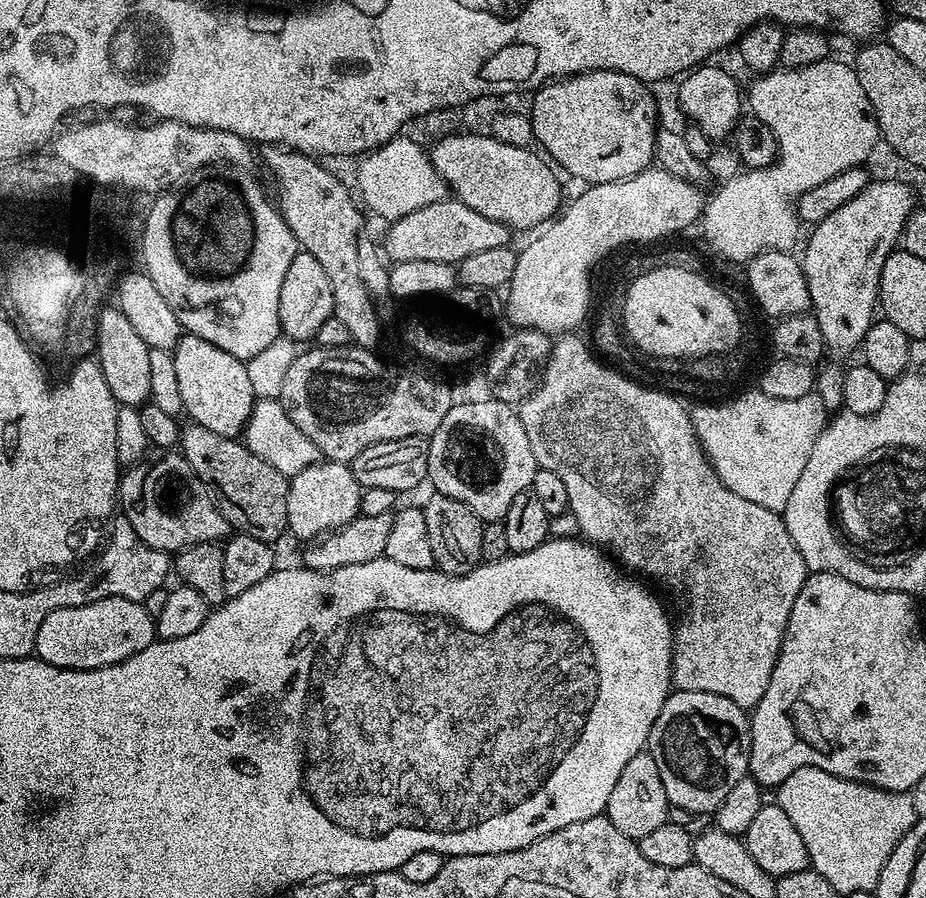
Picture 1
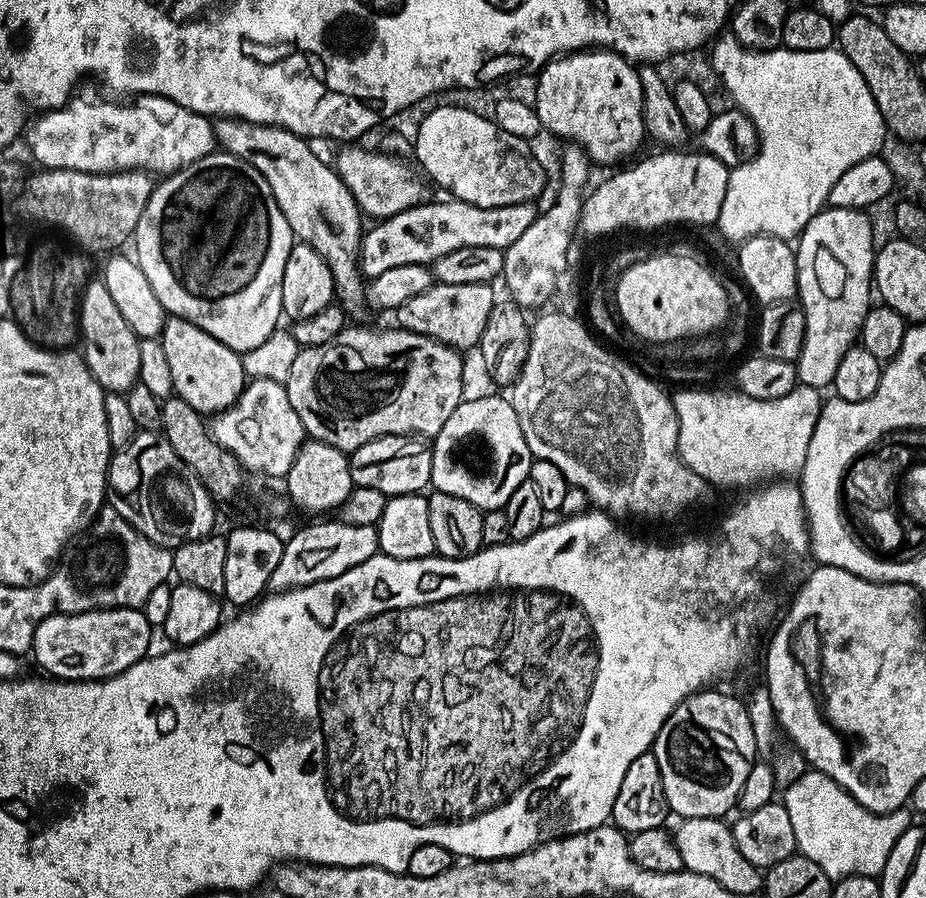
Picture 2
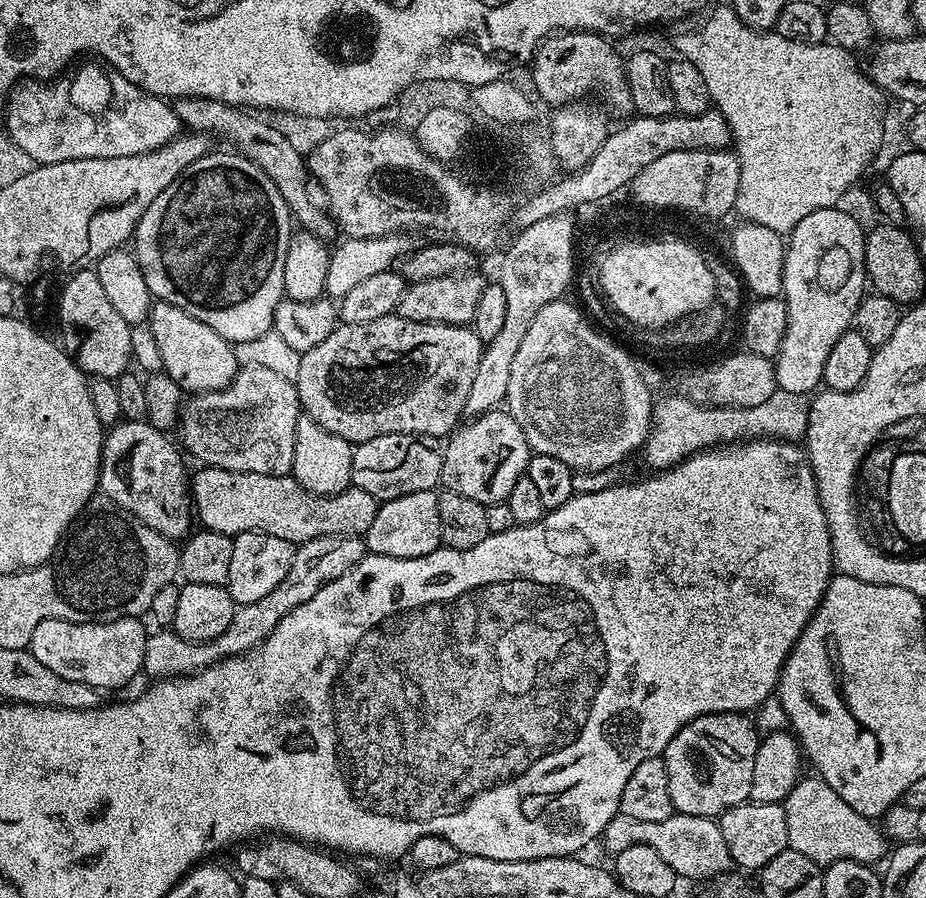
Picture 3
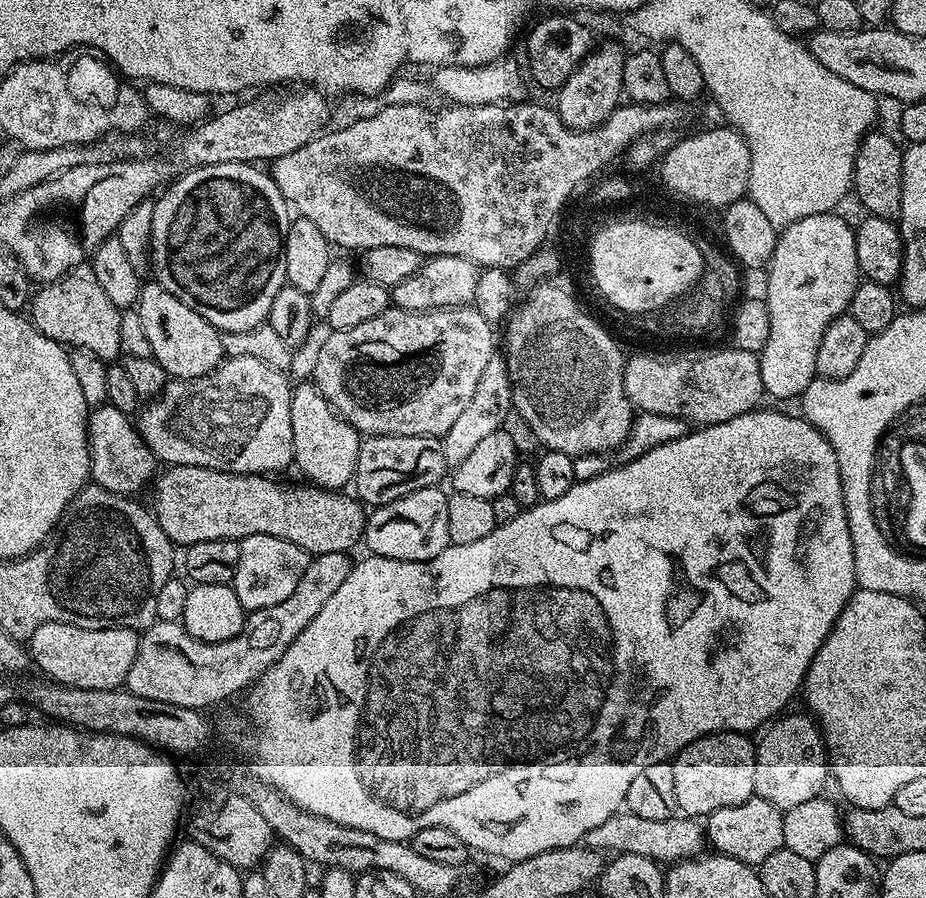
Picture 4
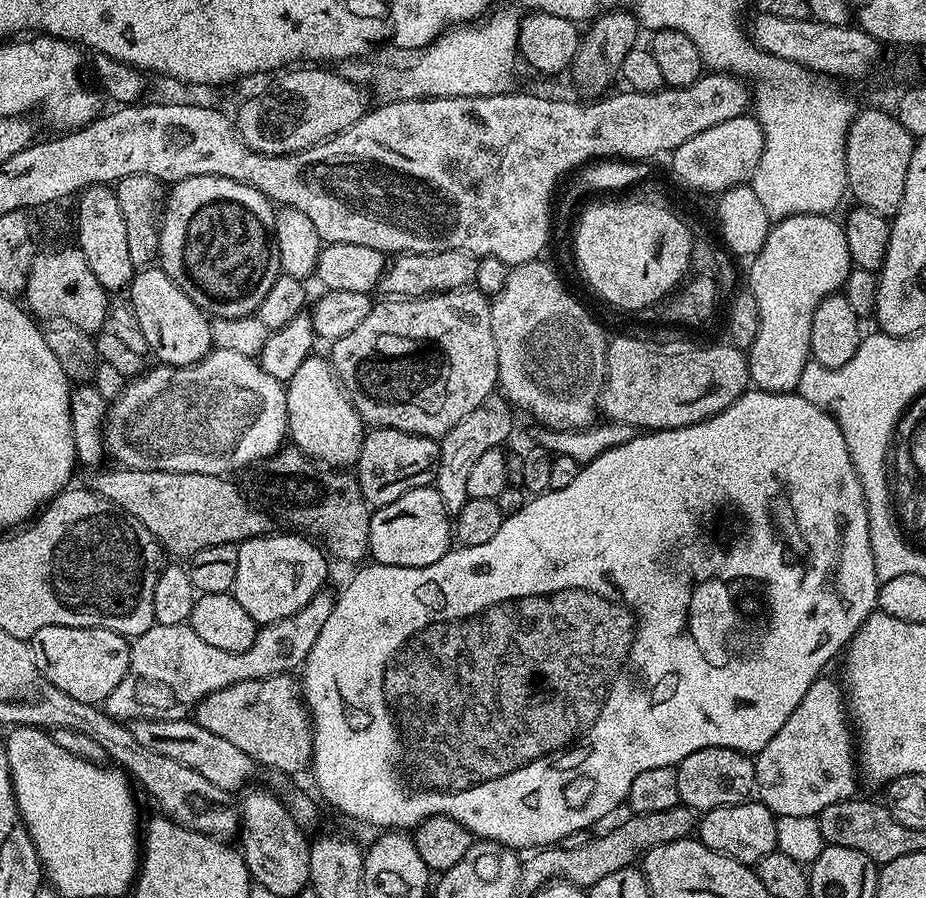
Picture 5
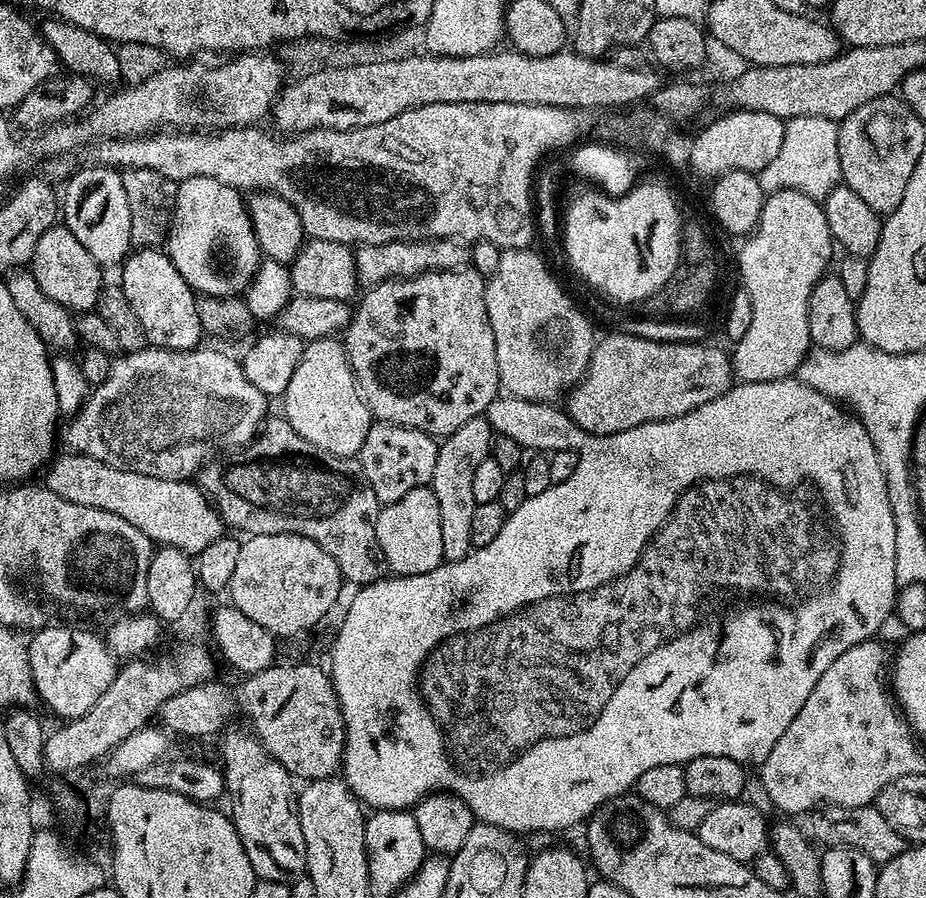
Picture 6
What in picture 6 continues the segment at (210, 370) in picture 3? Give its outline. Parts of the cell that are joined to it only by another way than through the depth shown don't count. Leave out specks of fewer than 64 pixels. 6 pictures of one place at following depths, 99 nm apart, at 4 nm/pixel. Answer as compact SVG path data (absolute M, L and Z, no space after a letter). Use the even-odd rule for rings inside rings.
M136 248L119 269L118 283L126 294L149 345L154 348L169 348L175 352L188 352L201 343L205 335L198 322L197 293L178 274L167 251L160 248Z

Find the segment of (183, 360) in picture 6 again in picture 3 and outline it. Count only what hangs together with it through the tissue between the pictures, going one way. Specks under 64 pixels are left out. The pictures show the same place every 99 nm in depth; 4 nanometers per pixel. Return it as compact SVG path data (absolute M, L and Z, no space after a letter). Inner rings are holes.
M266 366L241 367L236 377L225 388L217 392L197 392L183 401L178 421L179 443L189 457L200 460L201 465L210 468L225 468L250 474L286 476L292 471L294 462L294 434L300 421L302 409L296 393L296 385L282 378Z

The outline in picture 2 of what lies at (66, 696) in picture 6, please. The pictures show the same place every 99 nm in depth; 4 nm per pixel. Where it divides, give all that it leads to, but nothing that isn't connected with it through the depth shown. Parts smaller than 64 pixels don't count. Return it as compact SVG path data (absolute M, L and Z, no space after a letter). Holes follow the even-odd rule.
M99 608L98 610L90 610L82 614L62 614L55 612L50 618L46 618L42 622L38 622L38 630L34 630L34 642L32 643L31 655L36 656L36 660L45 668L49 677L58 680L105 680L111 676L122 674L122 670L126 670L130 666L134 666L134 662L143 660L145 656L149 655L152 644L152 634L154 634L154 627L147 621L146 614L139 608Z

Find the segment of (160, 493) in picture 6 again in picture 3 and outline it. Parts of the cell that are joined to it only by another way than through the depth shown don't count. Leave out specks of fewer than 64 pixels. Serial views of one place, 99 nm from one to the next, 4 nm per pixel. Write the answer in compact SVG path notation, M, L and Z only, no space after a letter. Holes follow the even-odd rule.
M207 466L197 467L197 472L193 471L190 476L190 491L192 494L192 507L194 509L195 519L198 521L201 529L209 532L221 532L227 536L237 536L243 532L265 532L266 534L274 534L274 538L282 538L286 542L290 542L294 546L299 546L310 542L314 538L322 538L323 536L359 536L367 537L370 526L374 523L374 514L378 514L381 501L374 498L374 494L369 494L366 490L349 485L349 487L340 491L333 496L319 496L313 492L307 491L297 480L289 474L286 476L271 476L270 474L250 474L249 472L235 472L234 470L226 470L225 468L210 468Z

